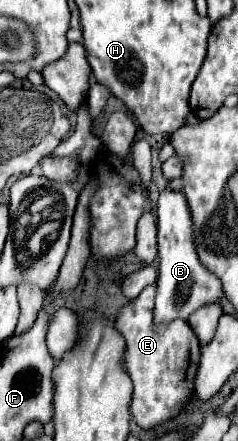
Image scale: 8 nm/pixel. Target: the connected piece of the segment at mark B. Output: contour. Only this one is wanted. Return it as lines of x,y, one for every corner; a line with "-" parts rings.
165,188
157,200
157,242
159,242
159,280
155,298
155,320
167,324
175,318
189,318
197,308
219,302
221,282
199,260
193,244
193,224
183,192

